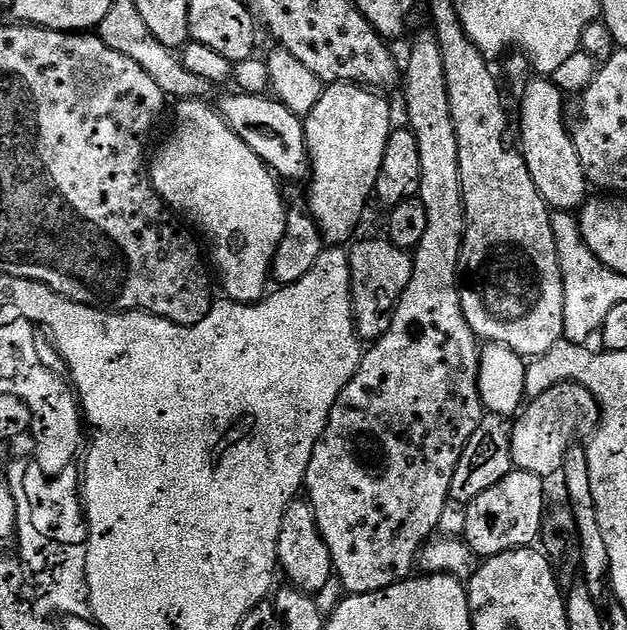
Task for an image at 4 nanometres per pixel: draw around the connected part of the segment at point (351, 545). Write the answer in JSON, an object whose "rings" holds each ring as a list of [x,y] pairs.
{"rings":[[[425,28],[425,30],[422,31],[421,34],[418,35],[417,38],[412,42],[412,51],[409,52],[408,62],[406,58],[406,65],[402,70],[402,91],[403,90],[404,102],[406,105],[408,105],[409,123],[407,122],[407,125],[410,127],[412,133],[415,134],[416,139],[418,140],[418,160],[422,160],[422,176],[420,177],[420,192],[418,197],[422,204],[426,204],[426,232],[424,235],[422,235],[422,244],[418,244],[414,253],[412,254],[412,275],[410,276],[410,284],[406,284],[406,292],[402,292],[400,303],[397,304],[396,311],[392,313],[392,323],[390,324],[390,328],[386,328],[386,336],[382,336],[376,342],[371,343],[371,345],[369,345],[367,349],[363,351],[360,360],[360,367],[358,367],[358,369],[356,369],[354,372],[354,376],[350,380],[350,384],[346,384],[346,388],[342,388],[342,392],[338,396],[338,400],[330,412],[326,428],[322,432],[322,436],[314,448],[314,456],[310,456],[310,468],[306,472],[303,485],[303,489],[306,491],[306,500],[312,505],[314,520],[318,524],[322,540],[326,540],[326,548],[330,548],[330,556],[332,557],[332,569],[334,571],[335,577],[340,579],[340,582],[343,584],[344,589],[348,594],[369,594],[370,592],[385,590],[394,584],[403,582],[405,578],[409,577],[409,575],[413,573],[414,567],[417,565],[420,556],[420,549],[423,548],[424,543],[427,542],[429,538],[433,537],[433,535],[439,531],[436,529],[438,529],[440,526],[440,517],[443,516],[444,509],[446,509],[447,506],[450,506],[450,480],[454,480],[454,468],[458,468],[458,460],[462,456],[462,452],[466,448],[466,444],[470,440],[470,436],[474,436],[474,428],[478,428],[480,421],[486,417],[484,402],[480,398],[480,386],[478,384],[478,376],[480,375],[481,347],[478,345],[478,339],[475,332],[470,328],[470,324],[462,312],[462,300],[460,299],[460,253],[462,252],[462,244],[464,243],[464,197],[462,196],[462,176],[460,175],[460,168],[458,164],[458,136],[456,135],[454,120],[452,119],[450,96],[446,92],[446,68],[442,64],[442,48],[438,44],[435,33],[433,33],[431,29]]]}

